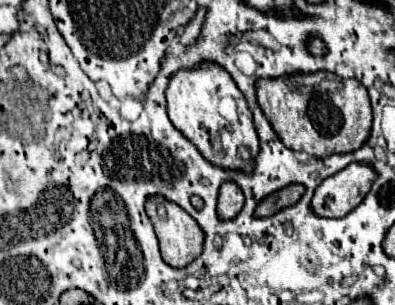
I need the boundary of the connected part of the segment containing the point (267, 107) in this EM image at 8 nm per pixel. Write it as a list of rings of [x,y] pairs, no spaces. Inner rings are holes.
[[[282,78],[258,80],[258,104],[280,136],[282,144],[290,150],[304,150],[314,158],[328,158],[332,154],[350,154],[370,138],[372,108],[366,88],[356,80],[344,80],[340,92],[298,94],[292,92]]]

